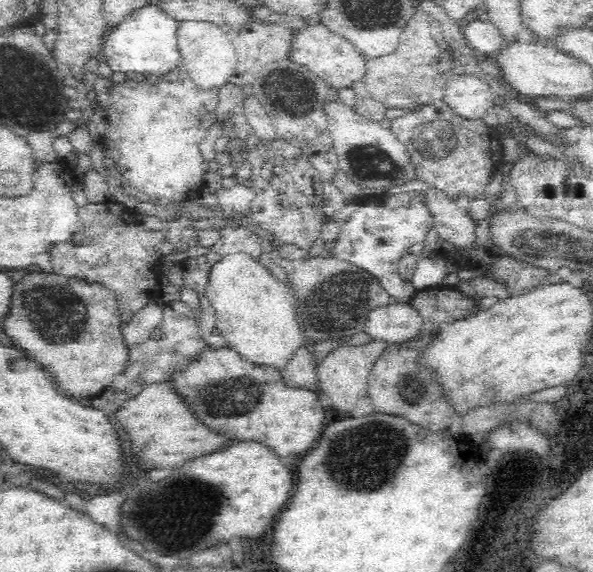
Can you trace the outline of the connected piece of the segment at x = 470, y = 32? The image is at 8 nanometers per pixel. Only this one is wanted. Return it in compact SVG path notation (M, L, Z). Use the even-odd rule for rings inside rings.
M475 18L464 26L462 31L474 54L490 58L499 51L500 31L490 21Z

